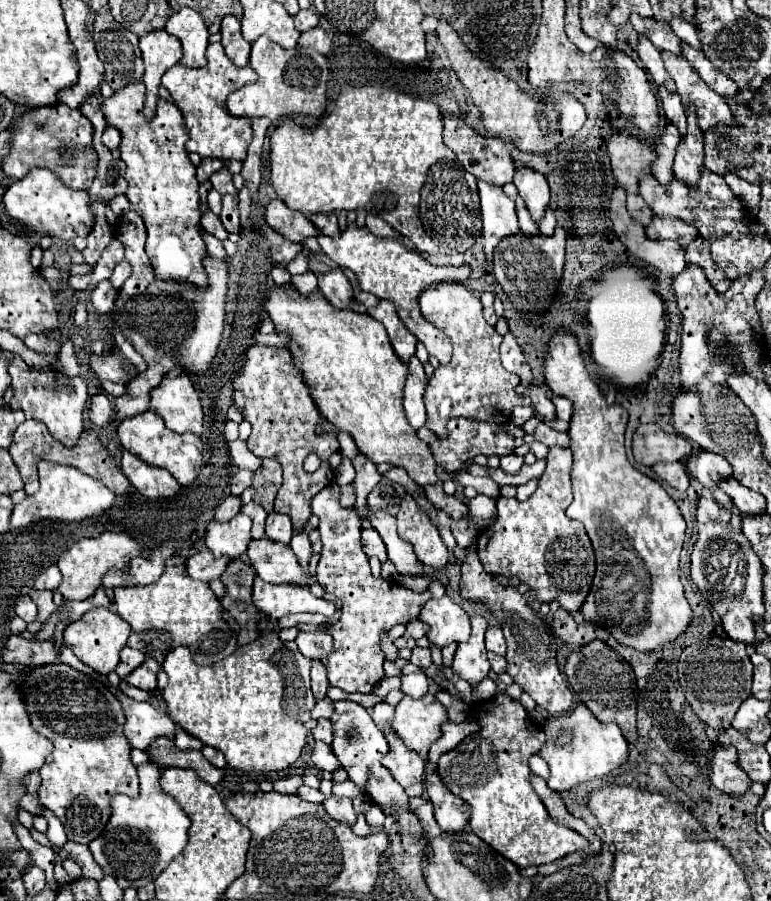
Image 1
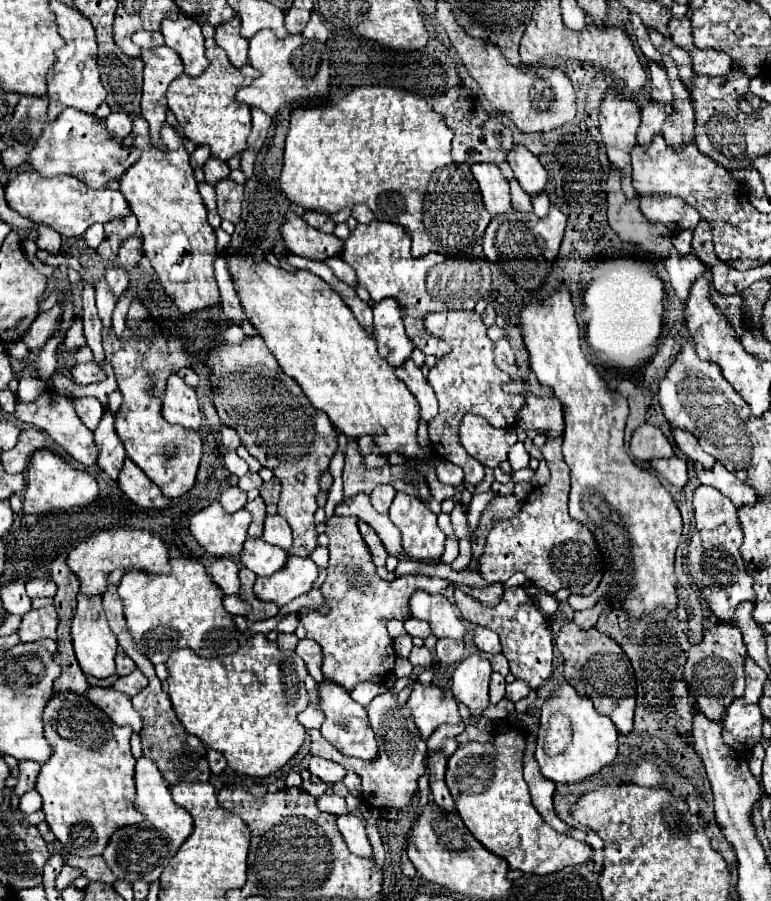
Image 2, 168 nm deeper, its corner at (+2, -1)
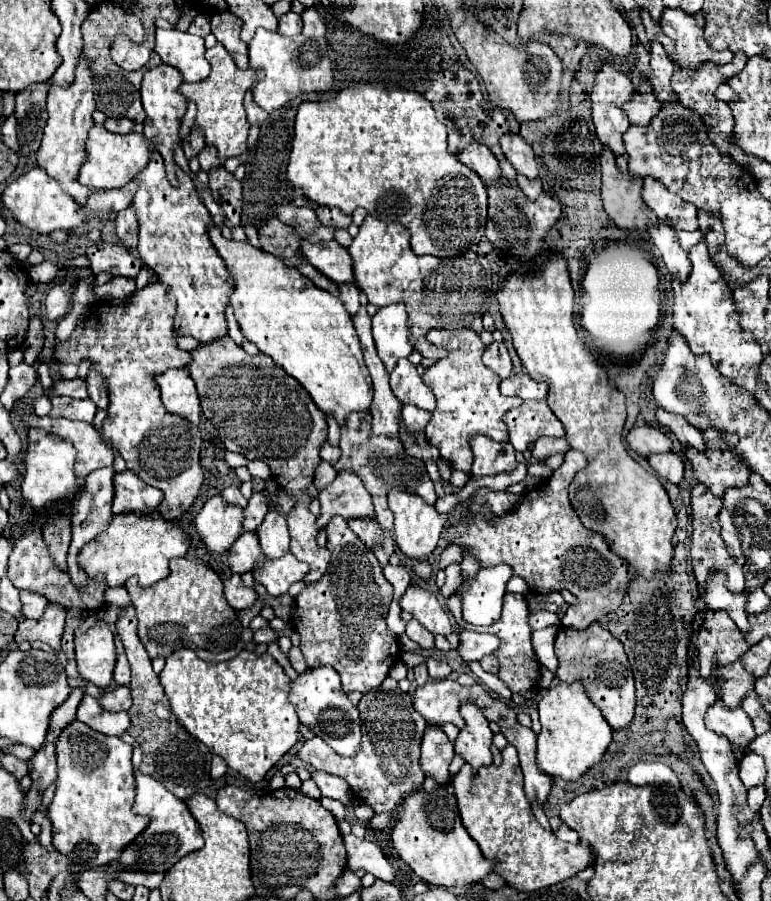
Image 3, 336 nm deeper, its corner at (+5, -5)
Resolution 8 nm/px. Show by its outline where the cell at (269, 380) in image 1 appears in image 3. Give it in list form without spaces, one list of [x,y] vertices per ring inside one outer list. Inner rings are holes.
[[[231,337],[201,345],[191,355],[193,363],[189,365],[189,373],[197,385],[205,417],[215,425],[221,441],[229,451],[241,453],[247,459],[265,461],[277,485],[295,499],[293,509],[285,515],[291,533],[291,553],[311,567],[305,581],[321,579],[327,571],[331,555],[315,541],[319,527],[315,523],[317,517],[309,511],[309,503],[313,497],[307,489],[309,485],[313,485],[315,469],[321,463],[319,449],[327,441],[325,415],[315,407],[309,393],[293,377],[285,375],[285,371],[277,367],[269,355],[249,355]],[[257,383],[263,385],[257,387]],[[275,383],[277,387],[273,387]],[[259,405],[263,405],[261,411],[255,409]]]

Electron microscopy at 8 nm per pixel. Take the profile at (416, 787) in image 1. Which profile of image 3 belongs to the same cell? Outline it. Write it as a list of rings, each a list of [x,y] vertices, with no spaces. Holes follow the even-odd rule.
[[[399,689],[365,693],[359,701],[359,713],[363,719],[363,741],[355,757],[337,755],[323,739],[307,739],[299,749],[299,759],[311,765],[311,769],[343,777],[351,785],[355,797],[363,799],[375,813],[393,811],[407,795],[423,789],[425,775],[419,767],[419,745],[427,723],[413,709],[409,693],[401,693]]]

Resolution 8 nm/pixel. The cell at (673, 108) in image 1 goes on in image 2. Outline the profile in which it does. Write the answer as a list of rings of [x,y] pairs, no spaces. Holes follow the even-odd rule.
[[[648,63],[650,73],[650,97],[660,105],[672,105],[672,87],[668,83],[666,71],[658,63]]]

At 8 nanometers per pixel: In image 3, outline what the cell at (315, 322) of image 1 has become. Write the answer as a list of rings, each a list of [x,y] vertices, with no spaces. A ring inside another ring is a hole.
[[[215,225],[209,227],[209,237],[235,281],[231,307],[243,335],[257,345],[261,353],[273,357],[287,375],[295,377],[315,405],[325,415],[333,415],[339,425],[345,425],[349,413],[369,411],[373,385],[363,363],[359,337],[343,301],[319,289],[311,279],[271,253],[255,249],[249,243],[225,239]]]

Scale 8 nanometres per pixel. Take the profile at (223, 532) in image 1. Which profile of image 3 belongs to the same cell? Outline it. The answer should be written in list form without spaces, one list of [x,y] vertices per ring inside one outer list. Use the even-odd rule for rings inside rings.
[[[221,495],[211,497],[199,515],[195,517],[195,529],[213,553],[227,553],[243,533],[243,509],[233,507],[221,499]]]

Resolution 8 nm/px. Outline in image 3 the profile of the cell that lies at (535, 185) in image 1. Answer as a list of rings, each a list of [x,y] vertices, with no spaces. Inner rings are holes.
[[[513,133],[503,135],[501,137],[501,149],[503,149],[507,161],[515,167],[515,171],[519,175],[525,175],[531,181],[539,177],[539,169],[537,169],[533,149],[519,135],[513,135]]]

